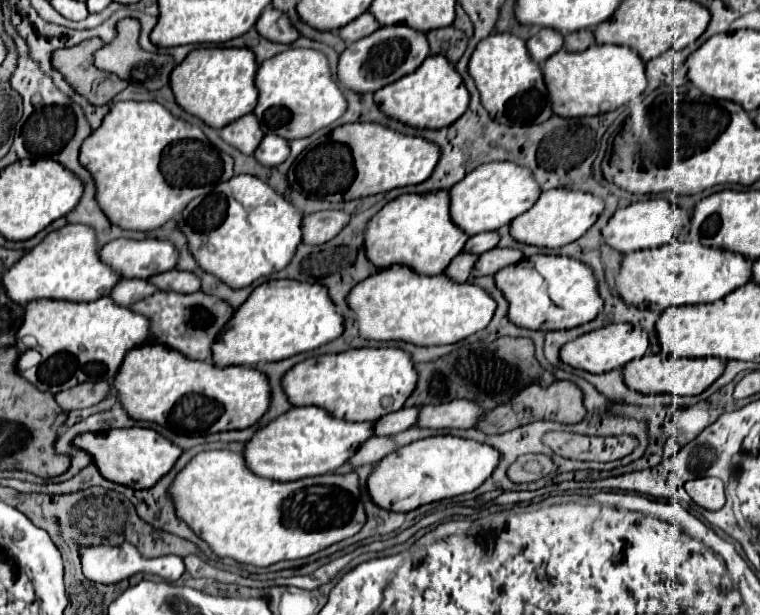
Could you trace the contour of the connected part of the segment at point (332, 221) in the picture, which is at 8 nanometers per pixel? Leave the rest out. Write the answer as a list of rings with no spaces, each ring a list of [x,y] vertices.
[[[318,211],[312,215],[304,215],[302,219],[302,243],[320,245],[330,241],[340,233],[340,229],[348,223],[350,215],[344,211]]]

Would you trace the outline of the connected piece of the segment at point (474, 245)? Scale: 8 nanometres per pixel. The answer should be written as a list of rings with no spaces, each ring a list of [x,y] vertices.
[[[488,231],[488,233],[478,233],[478,235],[472,235],[468,245],[464,247],[466,253],[474,253],[474,255],[480,255],[492,247],[496,247],[498,243],[498,233],[494,231]]]

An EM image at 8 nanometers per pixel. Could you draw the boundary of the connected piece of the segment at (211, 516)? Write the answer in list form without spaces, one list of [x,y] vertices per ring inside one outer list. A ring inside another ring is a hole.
[[[202,451],[194,455],[188,465],[174,477],[170,487],[172,503],[180,519],[188,521],[188,527],[208,543],[218,557],[230,557],[238,563],[254,567],[268,567],[284,559],[308,557],[332,543],[358,533],[366,521],[364,507],[360,503],[360,489],[356,473],[348,475],[318,475],[290,483],[280,483],[254,475],[240,453],[234,451]]]

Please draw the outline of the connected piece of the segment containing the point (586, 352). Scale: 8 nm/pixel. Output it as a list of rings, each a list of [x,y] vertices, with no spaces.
[[[616,323],[616,325],[608,325],[602,329],[590,331],[588,335],[580,335],[580,339],[566,343],[560,349],[560,361],[564,361],[566,365],[574,369],[582,369],[588,373],[606,373],[612,369],[622,369],[632,359],[644,357],[648,353],[648,347],[650,343],[638,327],[628,325],[628,323]]]

